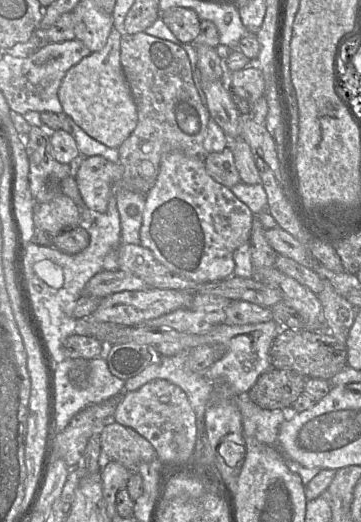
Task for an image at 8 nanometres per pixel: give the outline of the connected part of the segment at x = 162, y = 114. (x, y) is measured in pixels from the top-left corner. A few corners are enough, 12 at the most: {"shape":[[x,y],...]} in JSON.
{"shape":[[120,40],[137,125],[117,149],[146,195],[163,154],[205,161],[211,117],[181,46]]}

